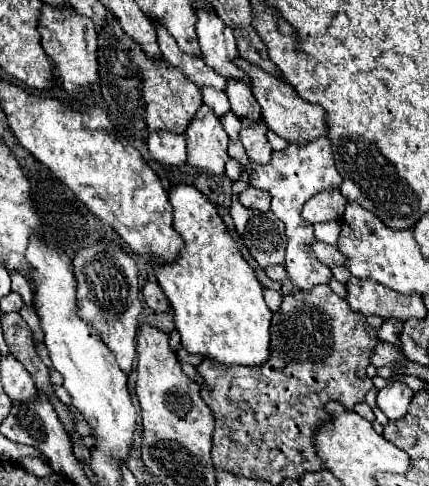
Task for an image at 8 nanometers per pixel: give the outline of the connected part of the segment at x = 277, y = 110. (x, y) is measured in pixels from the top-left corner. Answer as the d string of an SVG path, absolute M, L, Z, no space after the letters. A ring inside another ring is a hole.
M237 57L235 65L239 65L239 69L243 69L247 73L247 77L251 79L251 91L253 91L257 103L261 105L263 121L273 133L277 133L277 135L285 137L289 143L297 143L297 145L313 141L313 139L319 139L319 137L323 137L327 133L323 107L307 103L305 99L301 99L297 95L297 91L287 81L283 81L277 75L271 75L271 73L259 69L257 65L251 65L243 57Z

